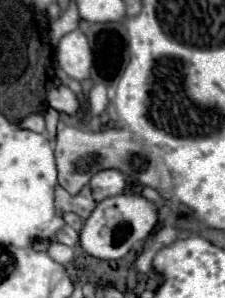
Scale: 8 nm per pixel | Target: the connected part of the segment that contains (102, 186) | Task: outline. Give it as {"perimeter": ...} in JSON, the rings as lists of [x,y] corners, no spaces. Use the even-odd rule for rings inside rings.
{"perimeter":[[[105,170],[105,172],[99,172],[97,176],[93,176],[89,186],[93,190],[95,202],[99,202],[99,200],[121,194],[125,188],[125,176],[117,170]]]}

